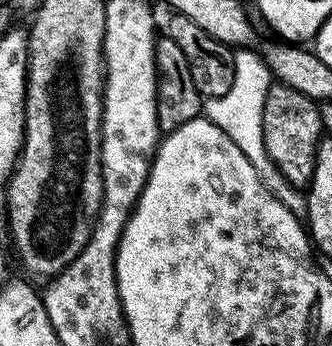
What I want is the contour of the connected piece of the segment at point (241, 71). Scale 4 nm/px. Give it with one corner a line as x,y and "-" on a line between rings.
244,47
236,53
234,59
234,83
230,86
230,91
221,97
210,97
203,102
203,116
209,121
213,121
234,143
238,143
238,151
250,159
254,171
262,179
262,183
272,194
277,197
287,209
294,214
300,215
305,212
305,194
297,186
292,185
274,167
270,155
266,151
266,143
262,139
262,107
266,103
268,89
274,84
272,72
268,69
268,64
264,62
263,56
259,52
251,53
251,48

